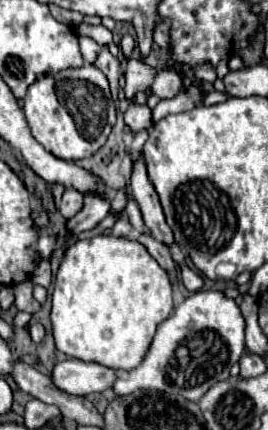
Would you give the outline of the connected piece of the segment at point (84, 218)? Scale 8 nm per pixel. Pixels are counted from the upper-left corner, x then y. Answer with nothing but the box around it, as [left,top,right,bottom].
[66,194,110,236]

